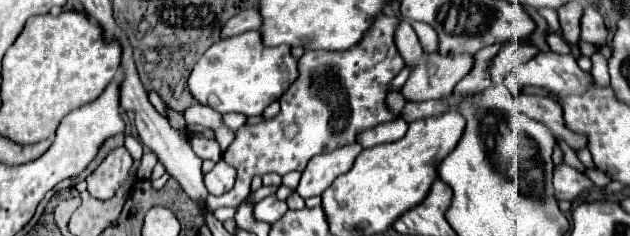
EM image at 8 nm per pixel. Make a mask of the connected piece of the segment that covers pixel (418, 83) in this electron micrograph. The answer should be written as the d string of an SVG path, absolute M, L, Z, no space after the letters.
M399 20L395 28L395 46L399 54L405 58L405 66L411 68L411 74L401 88L401 94L405 102L425 102L425 100L435 100L435 98L445 98L453 92L455 84L471 70L473 66L473 56L439 56L439 54L427 54L423 46L417 40L415 30L407 20Z

